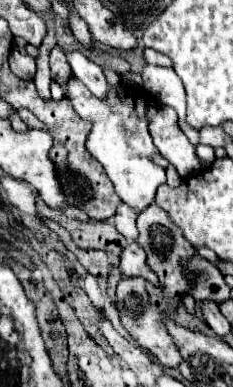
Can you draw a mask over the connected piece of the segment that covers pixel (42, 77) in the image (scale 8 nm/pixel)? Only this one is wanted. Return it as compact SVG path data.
M49 26L47 30L47 36L43 40L43 44L39 46L39 54L37 54L37 74L35 74L35 86L37 86L37 92L41 94L41 98L45 100L51 100L51 94L49 94L49 84L51 84L51 74L49 74L49 52L55 48L55 40L53 40L53 26Z

